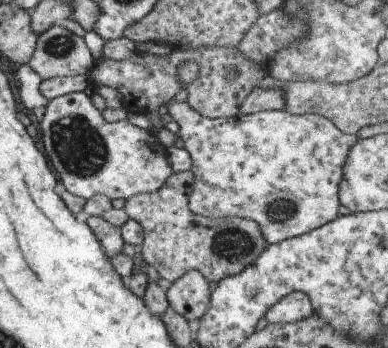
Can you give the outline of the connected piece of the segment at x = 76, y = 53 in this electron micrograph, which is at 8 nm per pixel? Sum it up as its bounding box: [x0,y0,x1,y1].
[28,25,92,80]

